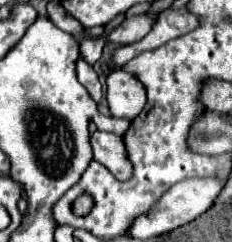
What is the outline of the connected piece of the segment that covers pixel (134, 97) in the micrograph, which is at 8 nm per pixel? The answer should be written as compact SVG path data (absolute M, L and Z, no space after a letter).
M113 70L105 82L105 100L111 116L133 120L145 108L143 84L123 70Z

